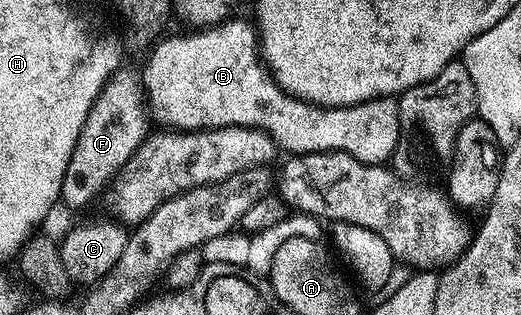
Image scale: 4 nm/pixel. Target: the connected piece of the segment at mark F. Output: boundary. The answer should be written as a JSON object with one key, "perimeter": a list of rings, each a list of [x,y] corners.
{"perimeter":[[[119,70],[110,77],[108,83],[102,88],[97,101],[91,106],[87,118],[83,122],[83,130],[79,130],[79,138],[75,142],[75,150],[71,154],[71,162],[67,162],[67,170],[63,174],[61,187],[62,205],[69,208],[85,208],[109,183],[118,179],[122,166],[137,152],[137,147],[147,138],[145,120],[147,121],[147,101],[143,95],[143,80],[140,75],[133,72]]]}

